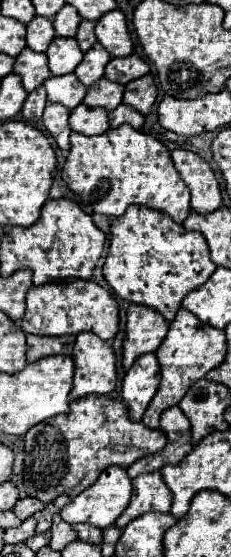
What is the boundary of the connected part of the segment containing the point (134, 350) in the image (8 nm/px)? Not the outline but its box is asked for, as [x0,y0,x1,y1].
[123,305,169,369]

